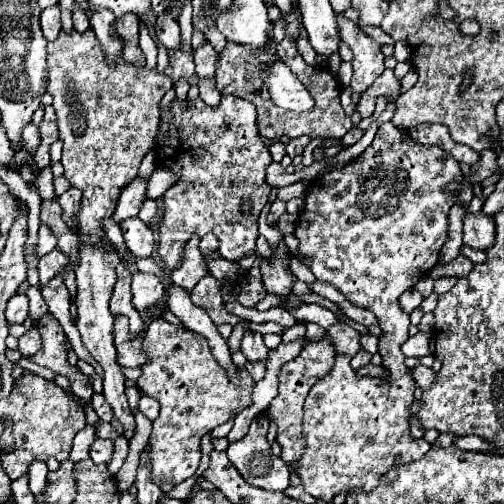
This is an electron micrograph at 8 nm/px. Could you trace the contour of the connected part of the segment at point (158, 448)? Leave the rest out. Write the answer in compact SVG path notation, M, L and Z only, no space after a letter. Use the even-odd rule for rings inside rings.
M163 318L151 322L143 350L149 362L141 366L143 374L137 386L160 404L159 416L153 421L149 436L151 480L159 486L165 482L181 484L193 476L199 466L201 438L251 406L255 381L245 366L229 376L211 354L205 336L173 326Z

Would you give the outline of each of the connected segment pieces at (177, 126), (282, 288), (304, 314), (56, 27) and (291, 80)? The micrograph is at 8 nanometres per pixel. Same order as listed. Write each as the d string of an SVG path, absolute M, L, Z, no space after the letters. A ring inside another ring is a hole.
M223 96L219 106L215 108L207 106L201 98L195 98L195 100L187 98L185 102L175 98L171 102L171 114L173 114L173 120L169 124L169 132L167 132L169 136L159 134L155 144L157 166L167 168L177 176L175 184L163 194L163 216L157 222L159 258L165 264L167 274L171 274L175 268L181 266L183 248L191 240L191 236L197 234L199 238L203 238L207 232L213 232L219 240L221 256L231 262L239 262L243 256L255 252L255 240L259 236L257 218L263 206L267 204L269 192L271 192L271 188L265 182L265 170L271 164L271 154L257 132L257 110L251 102L241 100L237 96ZM243 200L251 204L249 212L243 212L241 208Z
M285 242L279 244L279 248L273 254L273 264L263 260L261 264L261 274L263 274L263 284L269 294L279 294L287 296L293 286L293 276L285 270L285 264L289 264L289 252Z
M299 304L299 306L287 308L287 310L295 316L295 320L313 322L313 324L319 324L323 328L329 328L331 324L339 322L339 318L333 312L329 312L327 308L323 308L319 304Z
M58 5L43 10L40 16L40 25L45 39L55 41L61 30L61 12Z
M275 62L273 66L261 66L263 80L269 86L271 100L285 110L291 112L307 112L313 108L313 98L307 88L283 66L283 62ZM269 68L269 70L267 70Z

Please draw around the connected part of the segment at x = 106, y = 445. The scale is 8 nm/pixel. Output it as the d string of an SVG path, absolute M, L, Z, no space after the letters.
M101 438L93 440L89 456L95 464L107 464L111 460L111 454L113 454L113 442L111 440L101 440Z

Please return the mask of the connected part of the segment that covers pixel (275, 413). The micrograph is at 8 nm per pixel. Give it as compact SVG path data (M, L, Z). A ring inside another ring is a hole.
M327 338L319 342L309 342L301 354L289 362L285 362L279 370L279 394L271 400L269 408L265 410L265 416L269 420L275 420L277 424L277 436L275 440L281 446L281 460L283 462L293 462L299 460L305 452L305 436L303 436L303 402L311 390L311 386L323 378L335 362L335 350Z

